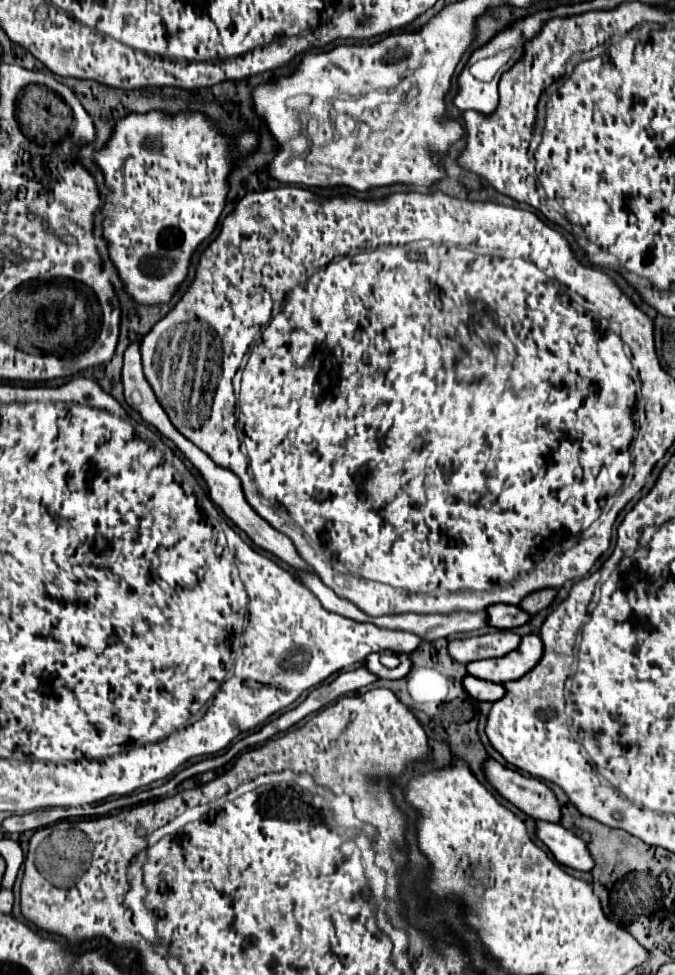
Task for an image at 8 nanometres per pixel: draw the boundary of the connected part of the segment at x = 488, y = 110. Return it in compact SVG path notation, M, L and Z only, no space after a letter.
M460 74L460 92L454 100L454 104L460 110L476 110L480 114L494 114L496 106L498 106L498 98L496 98L496 84L498 78L492 80L492 84L482 84L476 78L472 78L470 74Z

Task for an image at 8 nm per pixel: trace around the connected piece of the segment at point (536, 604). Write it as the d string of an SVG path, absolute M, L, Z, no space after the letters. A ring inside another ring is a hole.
M546 588L546 590L538 590L538 592L532 592L530 596L526 596L520 604L522 610L526 610L528 614L536 614L536 612L542 612L544 608L548 608L554 600L554 596L558 594L558 590L552 590L552 588Z

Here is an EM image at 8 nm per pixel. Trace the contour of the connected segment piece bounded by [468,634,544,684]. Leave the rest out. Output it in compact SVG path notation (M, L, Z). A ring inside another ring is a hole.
M528 634L522 638L522 646L514 650L514 654L506 654L506 658L490 658L490 660L478 660L470 662L468 674L480 680L488 682L510 682L520 680L524 674L528 674L544 654L544 644L540 636Z

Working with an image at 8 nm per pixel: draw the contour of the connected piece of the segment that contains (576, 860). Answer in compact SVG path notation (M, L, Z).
M536 822L536 824L538 824L538 838L552 850L554 858L562 866L570 866L582 872L590 872L594 868L594 860L582 838L578 838L574 832L566 830L560 824L550 822Z

